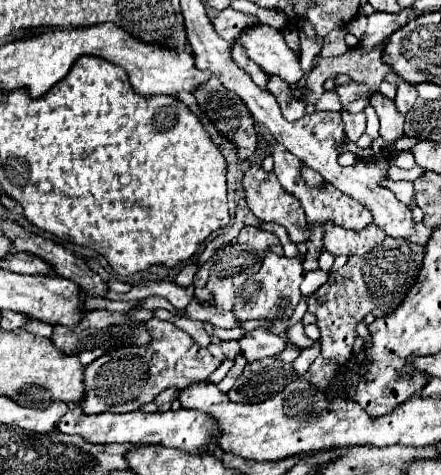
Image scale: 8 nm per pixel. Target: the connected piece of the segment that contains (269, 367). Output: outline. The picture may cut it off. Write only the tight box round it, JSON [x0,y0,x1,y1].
[229,357,297,403]

